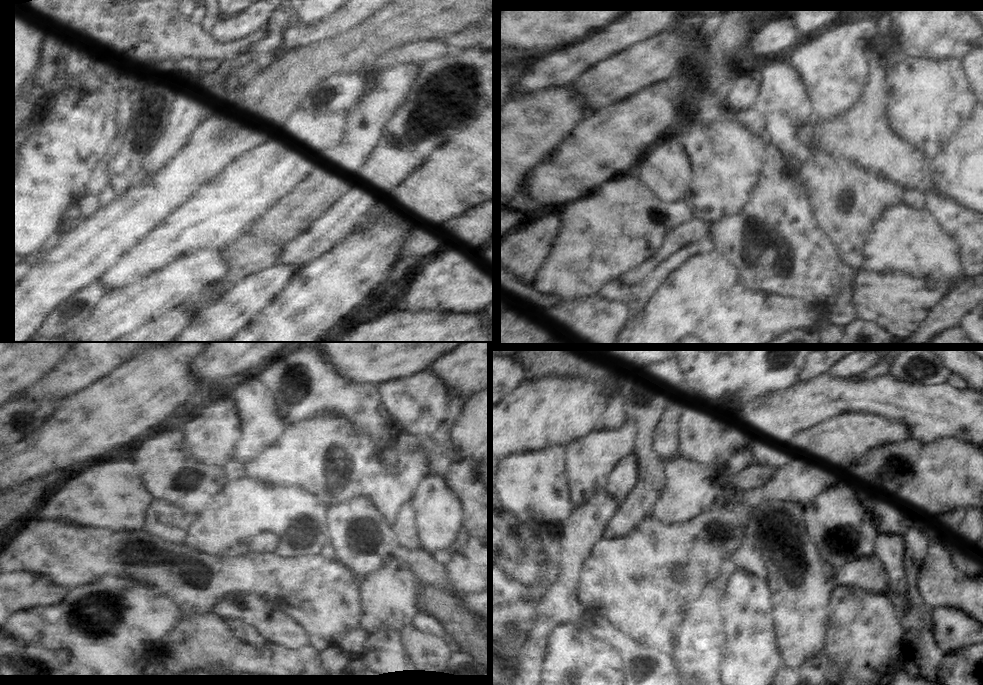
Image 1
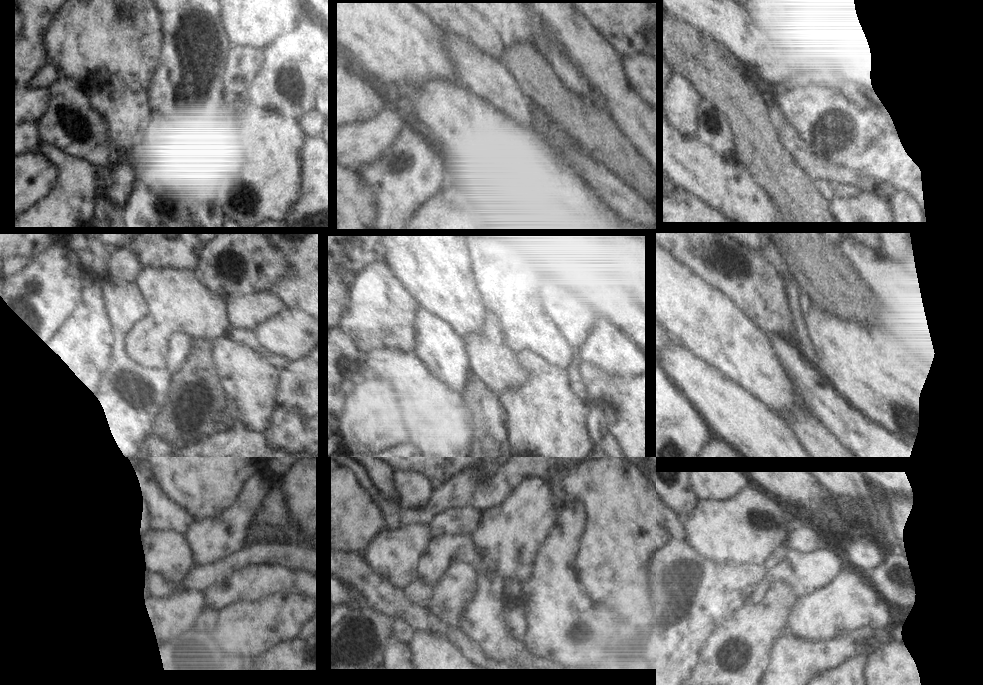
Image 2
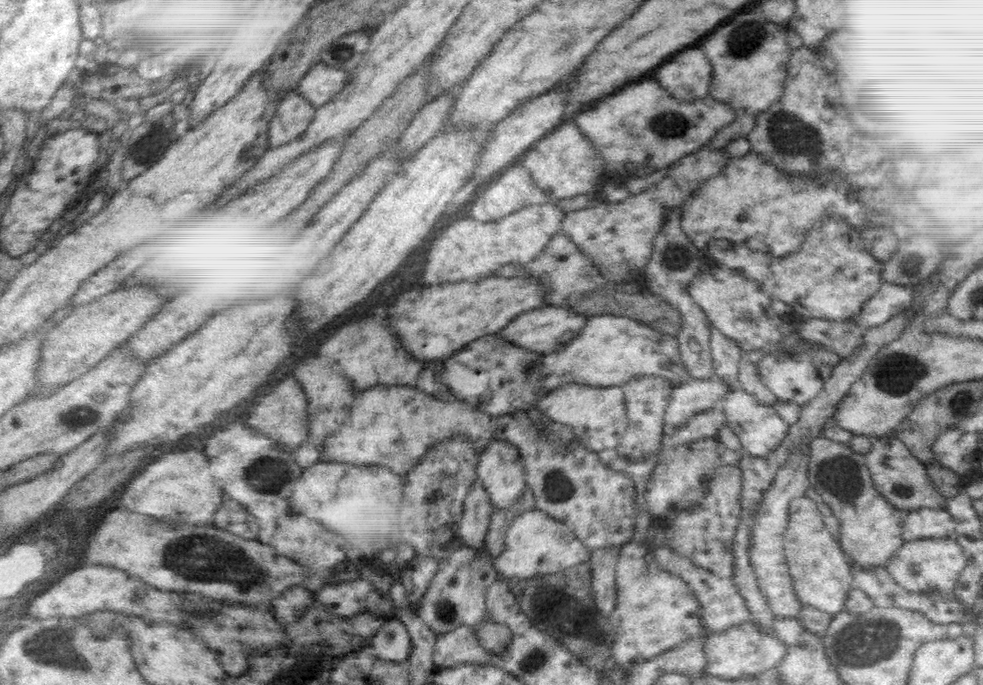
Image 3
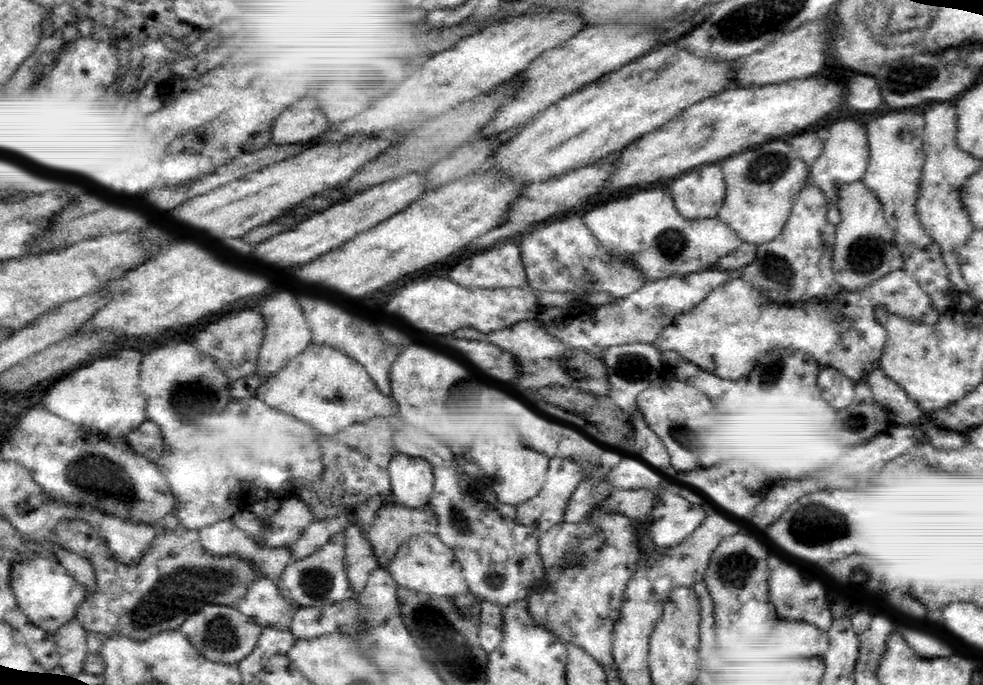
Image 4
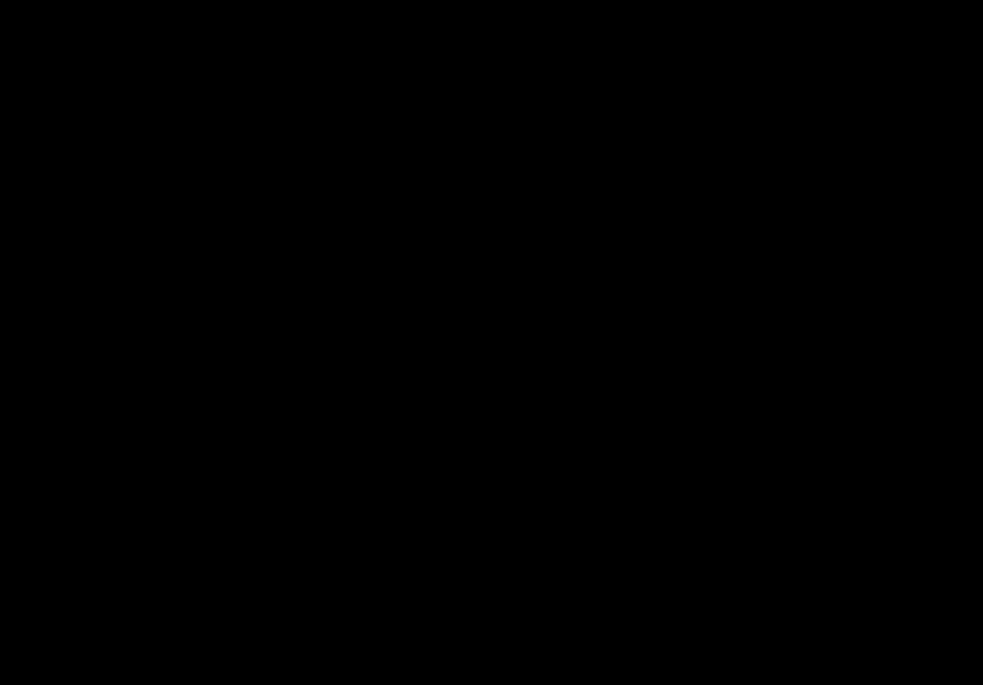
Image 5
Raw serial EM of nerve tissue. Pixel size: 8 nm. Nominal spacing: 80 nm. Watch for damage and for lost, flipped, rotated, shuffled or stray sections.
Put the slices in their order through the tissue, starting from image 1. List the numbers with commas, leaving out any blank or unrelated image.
1, 2, 3, 4

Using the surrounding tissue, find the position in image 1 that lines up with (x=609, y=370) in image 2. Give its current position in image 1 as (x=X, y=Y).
(x=561, y=256)

